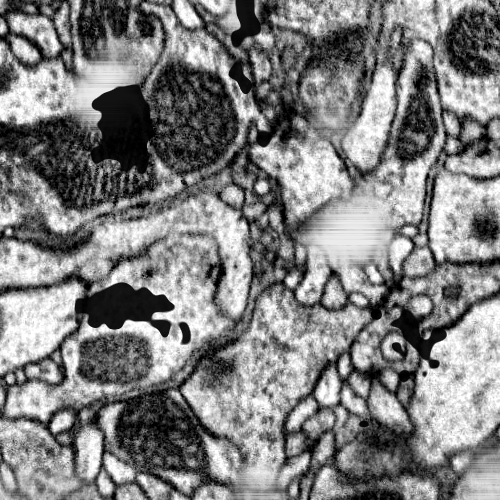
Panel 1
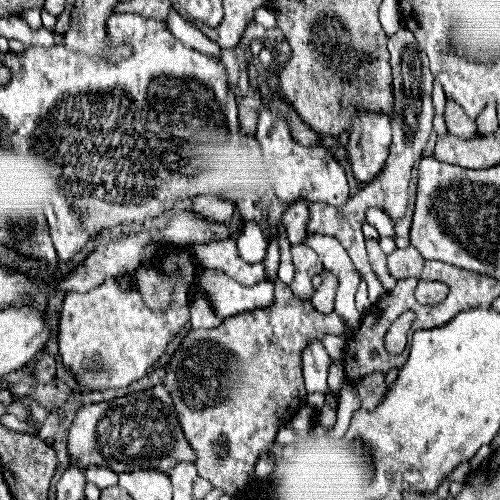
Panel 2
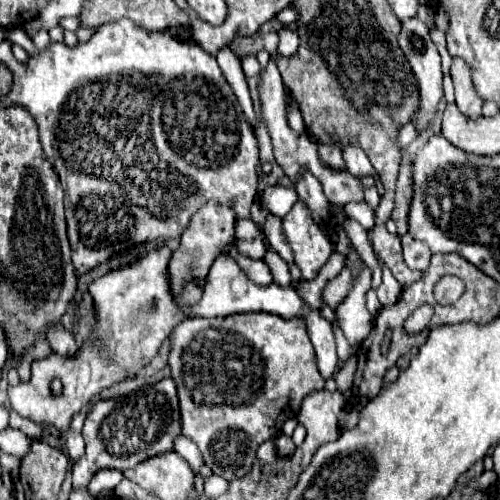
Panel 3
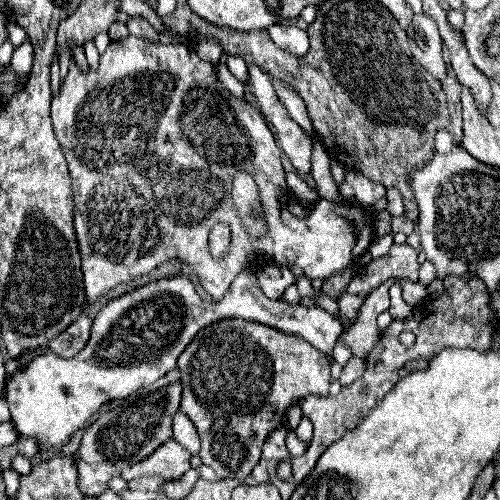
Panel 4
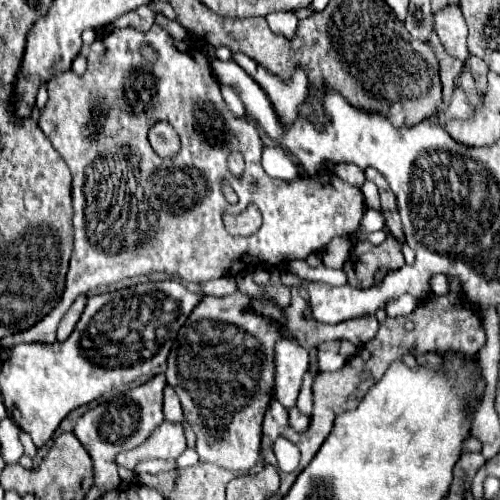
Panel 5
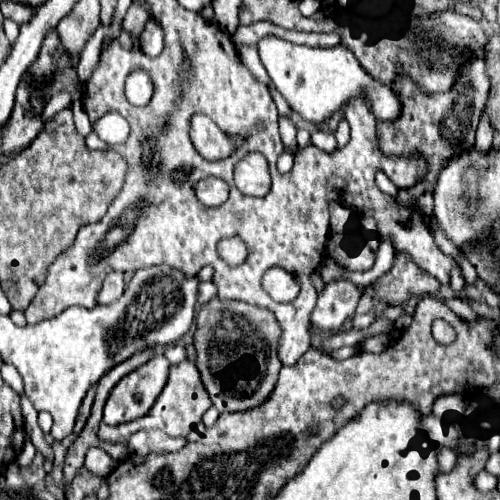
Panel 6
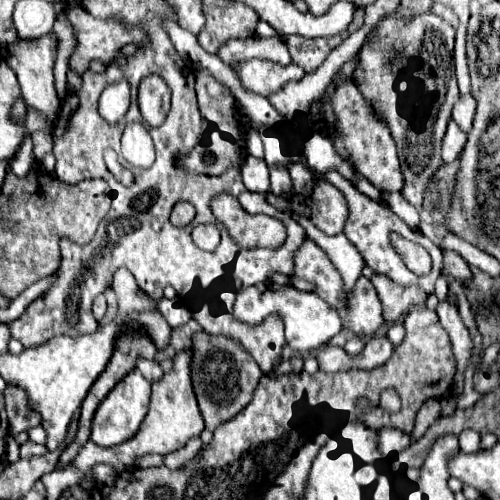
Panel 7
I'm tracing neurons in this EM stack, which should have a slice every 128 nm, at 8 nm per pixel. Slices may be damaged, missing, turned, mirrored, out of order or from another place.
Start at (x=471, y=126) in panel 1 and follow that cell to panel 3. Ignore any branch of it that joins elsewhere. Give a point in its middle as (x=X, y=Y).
(x=468, y=100)

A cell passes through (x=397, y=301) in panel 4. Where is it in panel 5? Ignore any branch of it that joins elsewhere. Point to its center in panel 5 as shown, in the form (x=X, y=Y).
(x=406, y=305)

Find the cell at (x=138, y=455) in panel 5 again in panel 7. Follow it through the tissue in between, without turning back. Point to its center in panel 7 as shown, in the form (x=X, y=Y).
(x=176, y=414)

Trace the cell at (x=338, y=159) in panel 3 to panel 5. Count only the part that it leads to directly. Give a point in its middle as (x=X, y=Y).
(x=348, y=172)

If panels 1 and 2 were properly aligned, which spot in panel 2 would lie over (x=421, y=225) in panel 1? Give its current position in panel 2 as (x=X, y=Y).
(x=411, y=229)

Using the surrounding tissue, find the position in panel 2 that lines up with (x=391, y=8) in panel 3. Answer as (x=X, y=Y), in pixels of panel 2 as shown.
(x=382, y=12)

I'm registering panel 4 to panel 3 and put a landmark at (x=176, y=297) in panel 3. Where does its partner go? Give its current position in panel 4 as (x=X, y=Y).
(x=192, y=303)

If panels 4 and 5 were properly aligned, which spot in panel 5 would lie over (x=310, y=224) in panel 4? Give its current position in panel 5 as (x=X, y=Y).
(x=290, y=208)

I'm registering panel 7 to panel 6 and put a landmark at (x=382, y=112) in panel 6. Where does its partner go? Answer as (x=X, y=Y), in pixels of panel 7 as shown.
(x=350, y=127)

